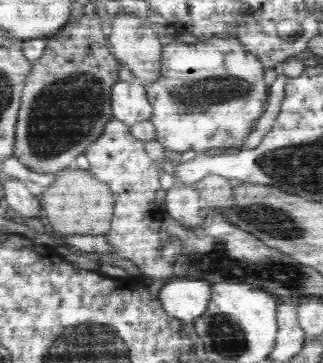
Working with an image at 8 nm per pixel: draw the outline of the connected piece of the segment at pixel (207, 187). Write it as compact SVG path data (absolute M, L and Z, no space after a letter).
M207 174L195 182L194 187L199 192L205 209L225 211L233 207L233 187L229 179L215 174Z

